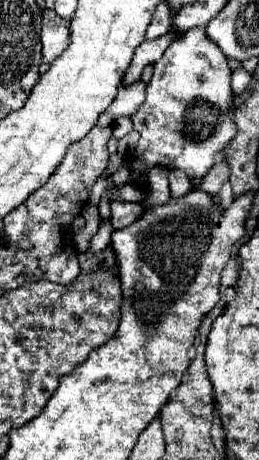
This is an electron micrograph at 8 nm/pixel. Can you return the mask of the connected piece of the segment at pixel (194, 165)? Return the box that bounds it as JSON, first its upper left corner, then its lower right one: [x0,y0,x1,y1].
[129,26,237,188]

